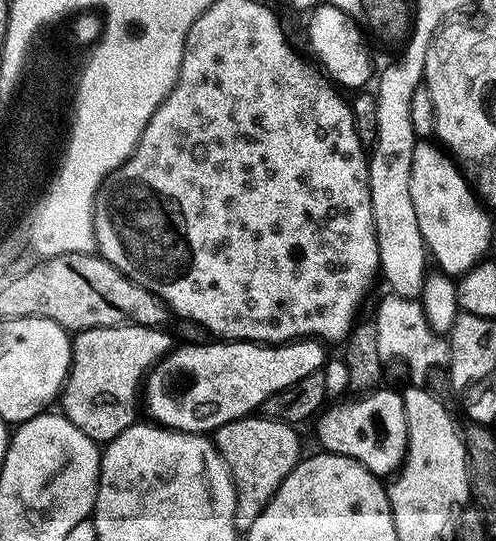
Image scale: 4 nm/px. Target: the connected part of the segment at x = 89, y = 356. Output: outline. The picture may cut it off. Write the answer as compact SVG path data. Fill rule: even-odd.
M119 325L116 329L94 329L78 334L73 341L71 374L67 376L67 383L61 394L62 416L68 417L73 427L85 431L85 435L89 435L89 439L96 443L116 441L122 433L129 431L136 424L138 417L135 416L139 409L141 413L141 390L149 374L173 352L171 337L163 332L167 331L162 328L148 329L145 325Z

